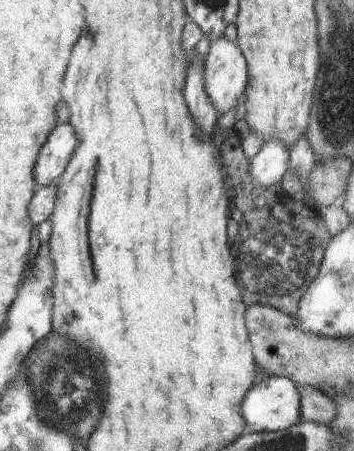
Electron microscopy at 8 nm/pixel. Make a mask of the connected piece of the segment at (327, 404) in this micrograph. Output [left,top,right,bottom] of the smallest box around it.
[300,385,335,425]

